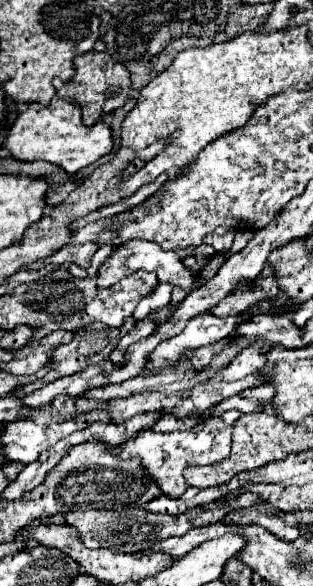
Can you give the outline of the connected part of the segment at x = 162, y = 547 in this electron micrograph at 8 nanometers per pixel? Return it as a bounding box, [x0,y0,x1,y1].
[142,528,202,558]

